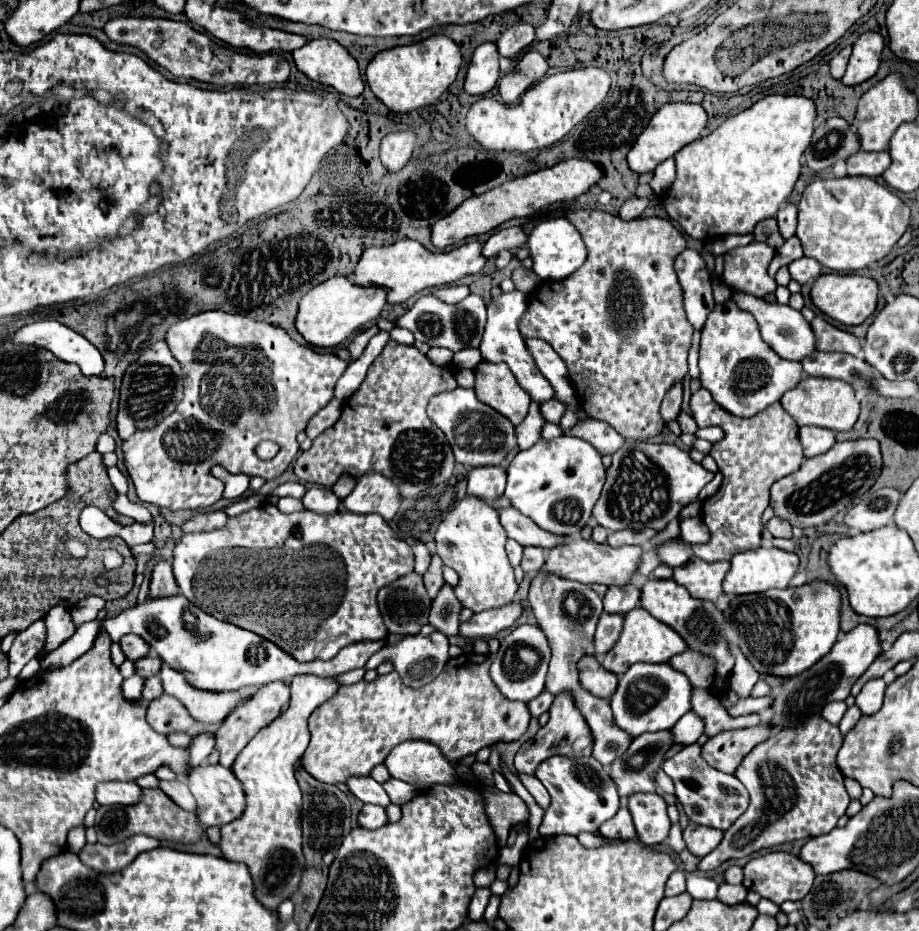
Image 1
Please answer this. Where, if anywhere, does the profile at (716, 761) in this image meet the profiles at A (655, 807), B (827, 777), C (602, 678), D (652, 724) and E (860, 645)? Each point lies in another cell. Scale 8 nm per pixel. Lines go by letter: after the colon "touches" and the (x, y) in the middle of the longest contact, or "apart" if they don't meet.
A: apart
B: touches (751, 750)
C: apart
D: apart
E: touches (768, 726)

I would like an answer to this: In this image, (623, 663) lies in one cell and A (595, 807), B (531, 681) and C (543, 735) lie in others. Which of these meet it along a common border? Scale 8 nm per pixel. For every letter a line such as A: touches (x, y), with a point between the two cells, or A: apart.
A: apart
B: apart
C: apart

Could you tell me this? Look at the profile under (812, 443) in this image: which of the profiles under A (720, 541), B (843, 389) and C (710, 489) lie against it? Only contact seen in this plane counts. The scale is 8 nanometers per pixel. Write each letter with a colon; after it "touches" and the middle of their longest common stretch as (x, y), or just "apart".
A: touches (801, 444)
B: touches (819, 426)
C: apart

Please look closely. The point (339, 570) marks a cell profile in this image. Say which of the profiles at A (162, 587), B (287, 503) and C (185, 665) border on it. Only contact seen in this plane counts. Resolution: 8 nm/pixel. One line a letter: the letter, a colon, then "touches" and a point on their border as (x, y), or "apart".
A: touches (174, 577)
B: touches (285, 512)
C: touches (269, 640)

